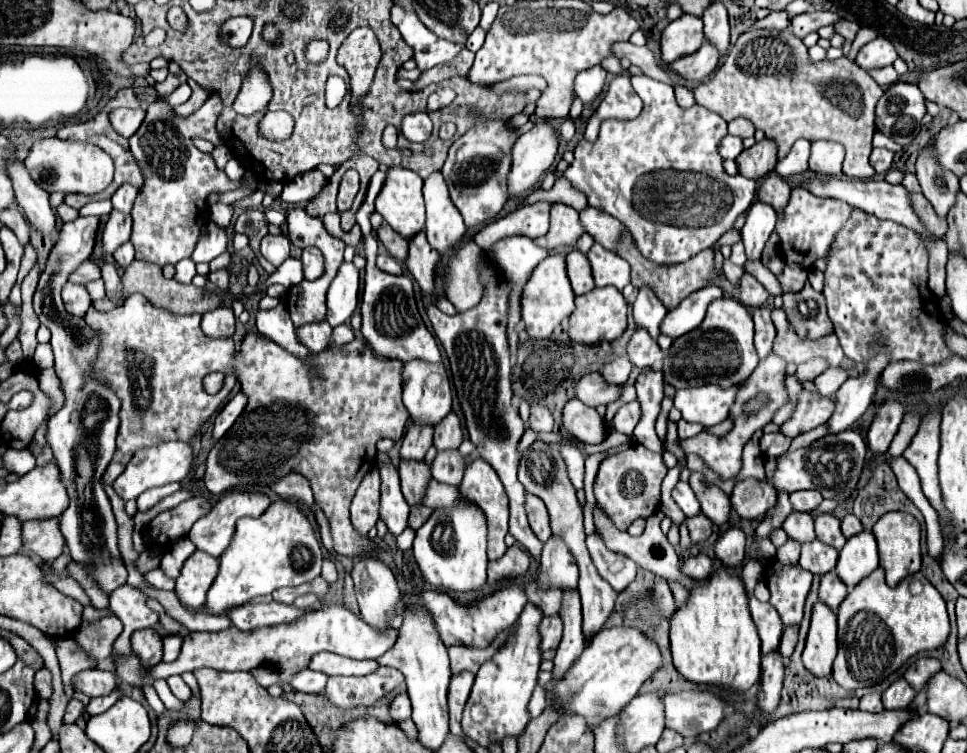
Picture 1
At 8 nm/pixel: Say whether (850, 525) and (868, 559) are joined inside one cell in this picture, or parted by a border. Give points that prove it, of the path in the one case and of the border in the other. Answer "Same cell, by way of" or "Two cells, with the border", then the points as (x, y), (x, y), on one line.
Two cells, with the border (847, 538), (857, 535), (858, 533), (860, 533), (860, 531), (863, 531), (864, 529)

